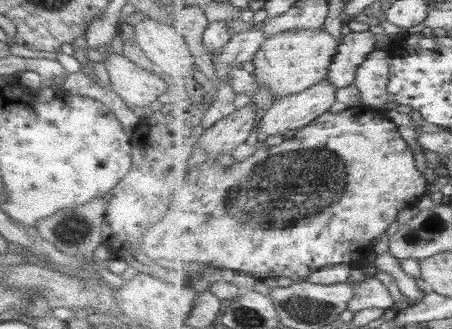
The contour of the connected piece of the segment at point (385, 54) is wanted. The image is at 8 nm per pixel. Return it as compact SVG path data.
M389 46L374 50L358 68L354 84L361 91L362 105L379 109L389 101L391 53Z

